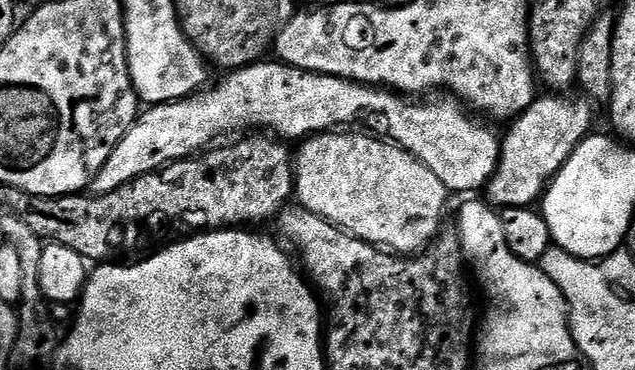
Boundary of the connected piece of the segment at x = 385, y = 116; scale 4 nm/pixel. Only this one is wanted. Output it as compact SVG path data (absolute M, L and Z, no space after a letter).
M262 59L256 61L253 65L245 65L242 69L234 69L218 83L214 89L206 88L204 91L198 91L189 97L181 97L178 101L162 101L160 103L153 103L148 106L149 109L138 116L137 122L129 128L127 135L123 135L123 139L119 139L119 143L115 147L115 151L111 151L111 159L107 159L107 163L103 163L103 171L99 171L99 175L95 175L93 184L91 186L94 194L110 193L119 187L123 187L127 183L131 183L131 179L135 179L139 175L147 175L151 171L161 169L164 165L170 165L173 161L181 161L184 157L192 157L202 151L208 150L214 143L220 142L222 139L228 138L230 135L241 135L246 131L272 131L278 138L290 139L289 137L297 137L296 139L304 139L312 137L318 133L328 133L336 130L338 127L364 127L372 136L382 138L387 141L392 141L393 144L401 146L407 150L411 155L415 155L415 159L419 159L419 163L423 163L427 167L431 167L431 172L438 177L443 183L443 187L449 189L450 194L457 195L457 193L465 193L461 195L473 195L476 191L484 190L488 185L489 180L493 178L493 172L497 170L497 160L501 157L501 142L502 138L497 137L497 133L486 123L480 116L474 115L466 106L462 105L460 101L454 99L449 95L441 95L438 101L429 101L433 99L410 99L408 96L402 95L394 90L378 87L375 85L360 85L357 81L348 81L342 77L332 77L326 73L307 73L304 69L297 69L294 65L287 65L280 60Z

